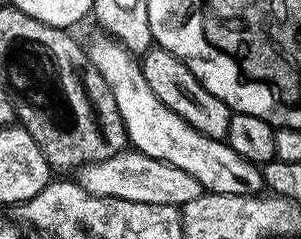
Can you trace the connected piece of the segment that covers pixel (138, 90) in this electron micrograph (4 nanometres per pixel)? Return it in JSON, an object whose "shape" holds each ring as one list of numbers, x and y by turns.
{"shape":[[97,35,93,42,88,42,87,52,89,62,97,68,99,75,103,75,111,95,115,95,115,107,119,107,129,145,136,152,171,163,171,167,179,167,179,171,187,171,187,175,201,184,202,190,211,193,257,195,262,192,261,169,243,159,243,155,235,155,225,141,216,141,195,131,195,127,183,123,175,111,163,107,163,103,155,99,155,91,147,87,147,79,143,79,140,60,118,41,108,35]]}

